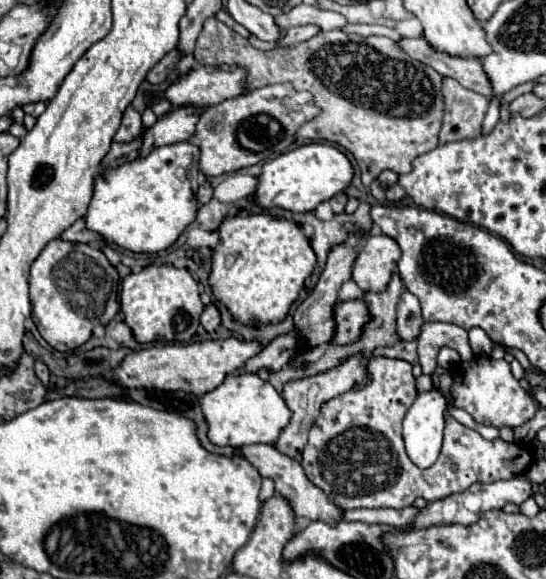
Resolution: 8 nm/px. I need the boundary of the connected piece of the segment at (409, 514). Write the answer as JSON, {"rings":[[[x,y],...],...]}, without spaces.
{"rings":[[[415,505],[403,509],[351,509],[343,511],[345,521],[363,521],[363,523],[385,523],[393,527],[411,525],[413,519],[421,513]]]}

